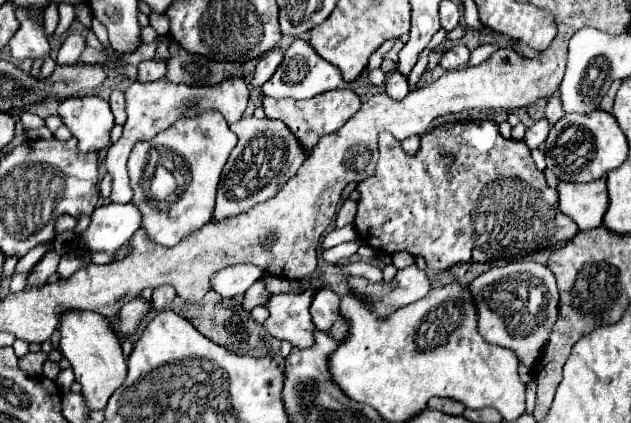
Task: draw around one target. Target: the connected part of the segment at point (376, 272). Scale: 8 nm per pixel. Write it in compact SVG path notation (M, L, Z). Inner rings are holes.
M363 260L343 264L343 266L341 266L341 272L343 272L345 278L357 276L357 278L365 278L365 280L369 280L369 282L381 282L381 278L383 278L383 276L381 276L381 268L377 268L377 266L369 264L369 262L363 262Z

